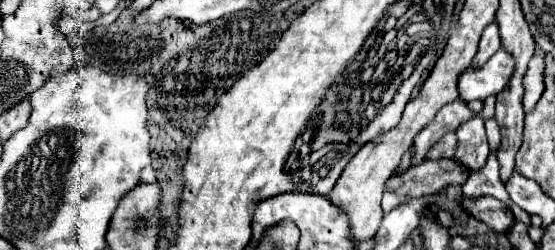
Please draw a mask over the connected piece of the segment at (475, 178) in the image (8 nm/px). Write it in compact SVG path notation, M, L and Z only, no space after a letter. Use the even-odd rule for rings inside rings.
M490 150L490 156L488 156L486 164L484 164L480 170L472 172L470 180L462 186L464 196L470 196L470 198L484 196L484 194L494 196L494 198L502 200L502 202L512 210L512 214L514 214L516 218L522 218L522 222L530 222L530 216L510 200L506 188L504 188L502 182L500 182L500 164L498 164L498 160L496 160L496 152L498 152L498 150Z

